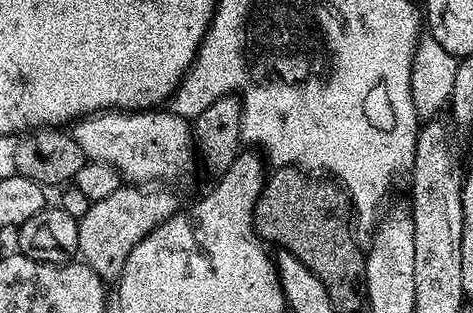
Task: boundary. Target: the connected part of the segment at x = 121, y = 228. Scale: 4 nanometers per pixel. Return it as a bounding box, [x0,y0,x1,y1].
[78,185,182,284]

